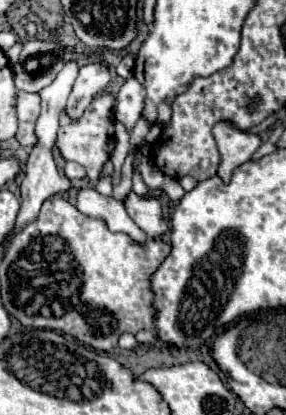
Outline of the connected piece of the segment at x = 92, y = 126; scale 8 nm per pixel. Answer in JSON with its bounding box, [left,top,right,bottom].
[56,94,116,186]

